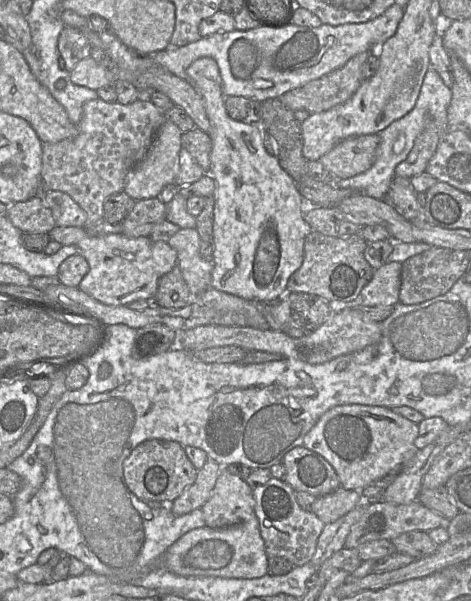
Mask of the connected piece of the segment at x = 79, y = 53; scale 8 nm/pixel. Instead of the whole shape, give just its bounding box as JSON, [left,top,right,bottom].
[57,26,91,73]

